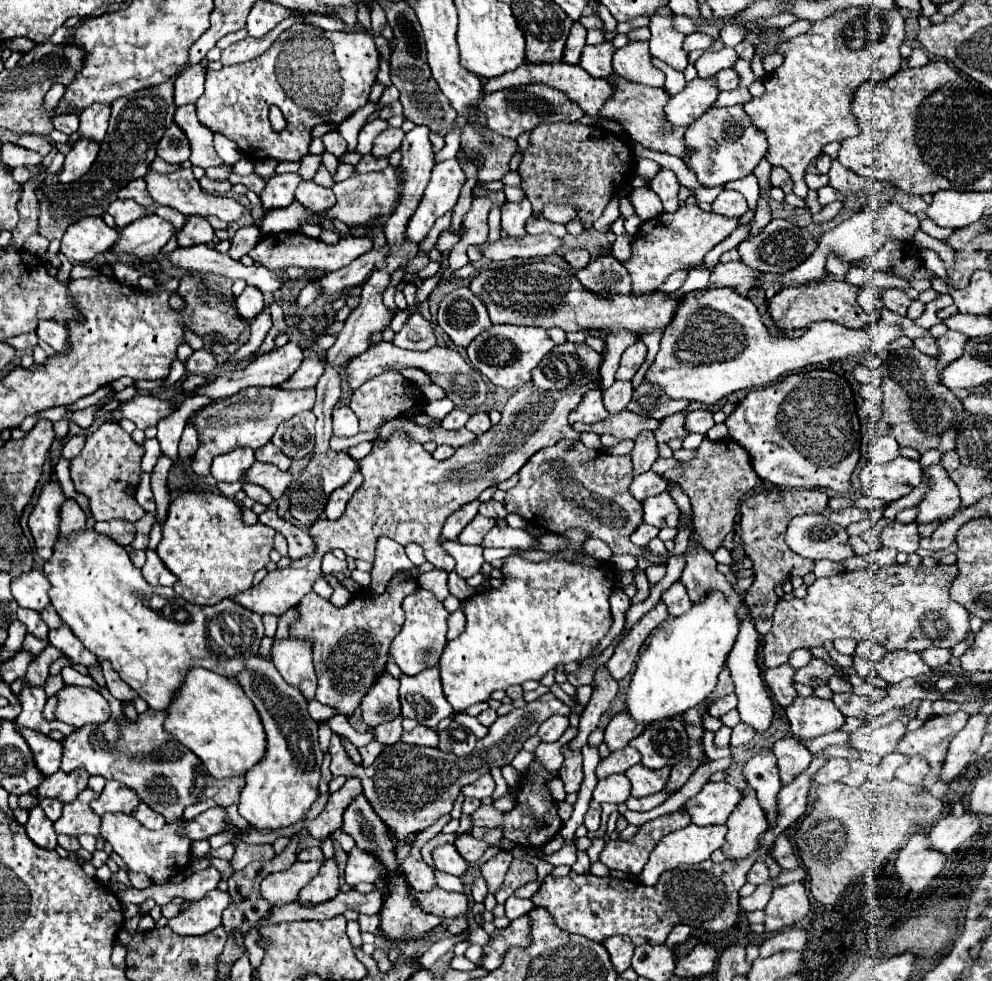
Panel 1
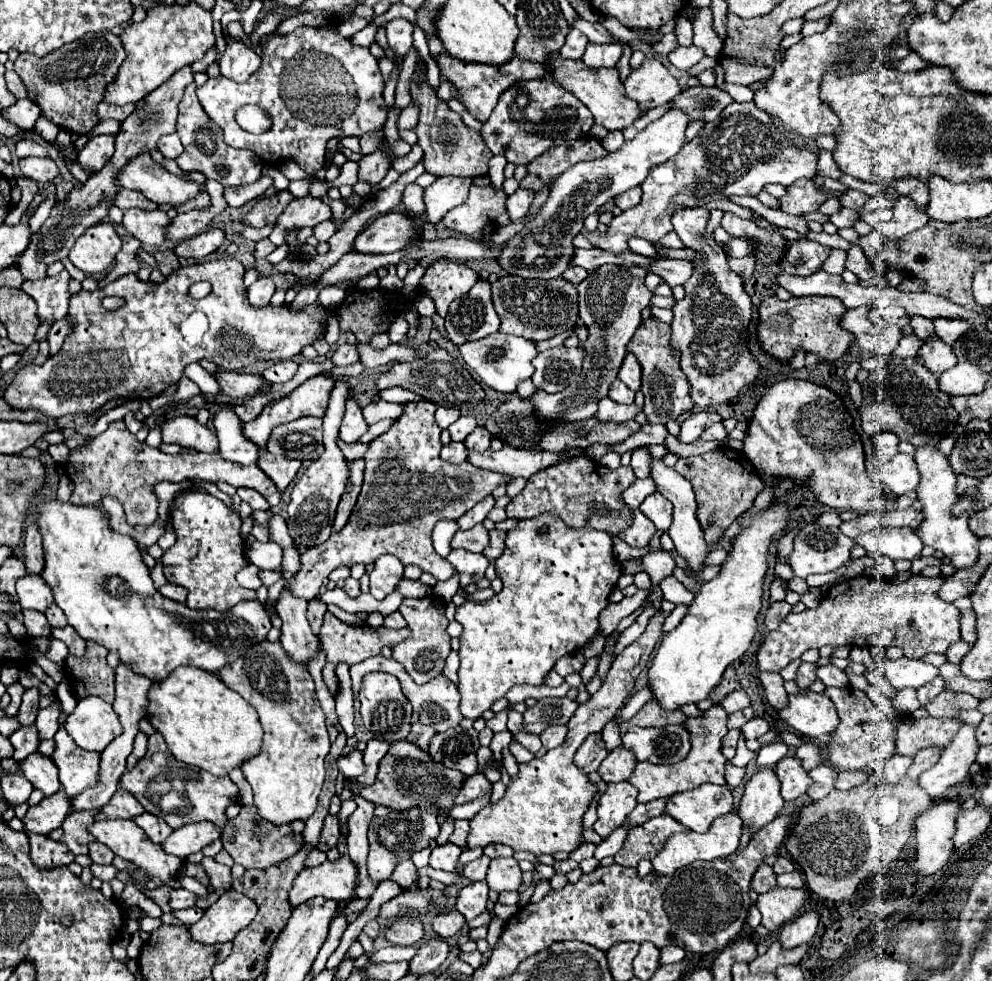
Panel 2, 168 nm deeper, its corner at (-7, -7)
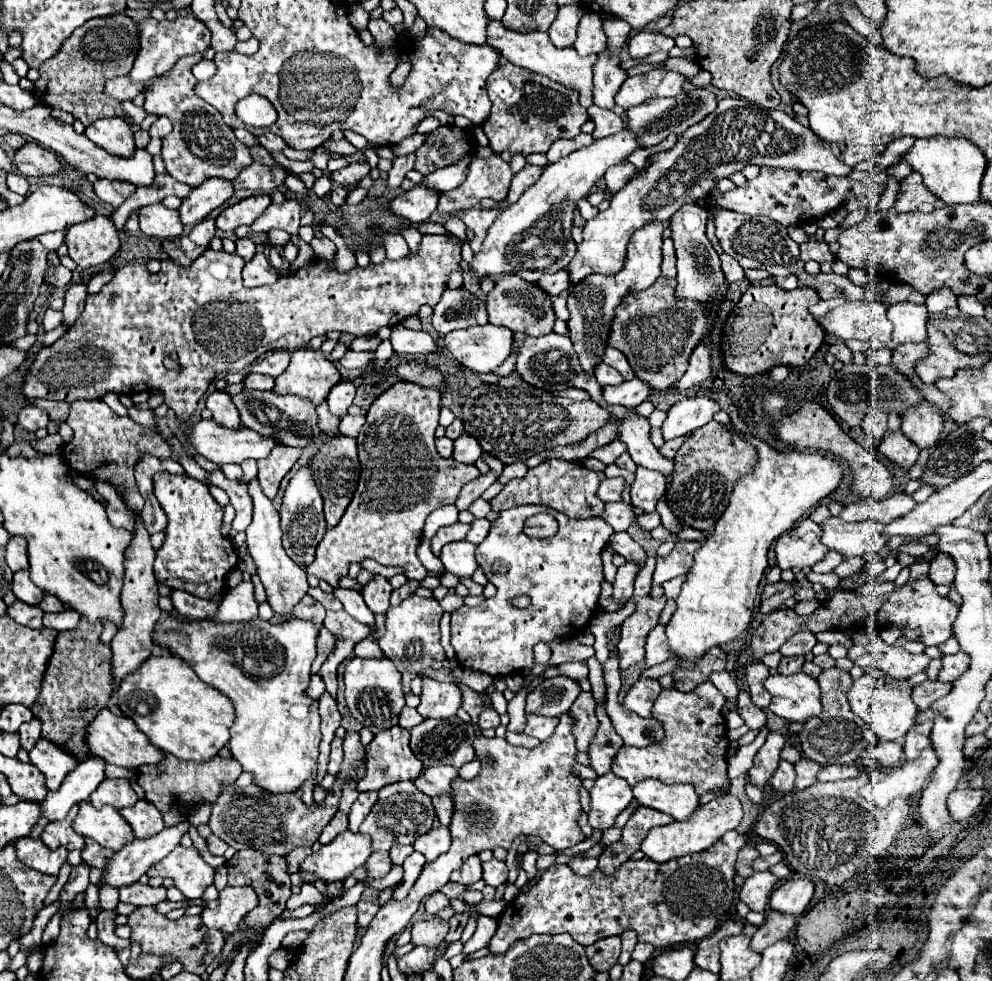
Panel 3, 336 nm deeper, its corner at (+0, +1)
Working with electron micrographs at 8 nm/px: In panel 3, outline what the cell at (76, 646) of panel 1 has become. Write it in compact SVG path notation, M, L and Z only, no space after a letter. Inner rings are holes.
M66 609L62 613L46 613L44 615L44 627L56 629L56 631L72 631L74 627L78 627L78 613L74 613L72 609Z

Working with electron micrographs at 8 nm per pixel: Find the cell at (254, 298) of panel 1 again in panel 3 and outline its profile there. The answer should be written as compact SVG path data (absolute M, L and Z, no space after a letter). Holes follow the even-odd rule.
M258 247L256 257L244 265L242 279L246 287L258 287L258 285L272 285L278 281L278 271L268 263L262 247Z

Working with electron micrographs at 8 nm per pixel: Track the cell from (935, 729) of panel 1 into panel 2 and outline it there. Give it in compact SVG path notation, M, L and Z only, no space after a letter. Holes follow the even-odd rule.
M901 715L897 719L897 741L895 753L913 757L923 747L945 747L961 729L961 723L955 719L935 719L931 715L915 719L911 715Z

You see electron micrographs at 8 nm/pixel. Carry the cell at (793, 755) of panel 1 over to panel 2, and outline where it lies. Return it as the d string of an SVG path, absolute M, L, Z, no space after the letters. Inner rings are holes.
M785 757L785 759L781 759L777 763L775 771L777 771L777 777L781 781L781 797L785 801L801 797L809 789L809 785L811 785L811 777L801 767L801 763L799 763L797 757Z

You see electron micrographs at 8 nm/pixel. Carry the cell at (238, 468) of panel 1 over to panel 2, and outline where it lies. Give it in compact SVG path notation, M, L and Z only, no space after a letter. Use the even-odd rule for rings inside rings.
M219 403L213 415L213 425L219 437L221 457L239 465L257 463L257 445L243 433L243 423L233 411L235 403Z

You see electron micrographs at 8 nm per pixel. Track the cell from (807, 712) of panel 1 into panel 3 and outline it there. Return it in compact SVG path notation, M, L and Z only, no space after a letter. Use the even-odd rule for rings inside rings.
M796 673L790 677L784 675L770 675L764 681L764 687L772 693L772 703L770 703L770 711L776 713L778 717L792 721L792 723L806 723L810 717L818 717L822 713L822 703L820 703L820 689L818 689L818 681L812 679L806 673Z

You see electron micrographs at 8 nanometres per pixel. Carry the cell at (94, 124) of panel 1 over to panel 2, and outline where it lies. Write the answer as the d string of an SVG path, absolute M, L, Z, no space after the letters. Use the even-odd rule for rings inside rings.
M101 101L97 107L97 113L101 119L125 119L129 117L129 113L133 113L133 109L135 109L133 103L117 107L117 105L109 105L107 101Z

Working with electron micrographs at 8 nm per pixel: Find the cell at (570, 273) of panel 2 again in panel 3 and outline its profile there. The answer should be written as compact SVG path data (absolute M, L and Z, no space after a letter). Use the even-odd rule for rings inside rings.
M560 269L556 273L550 273L550 275L544 275L540 281L538 281L538 287L540 289L546 289L546 293L550 295L558 295L562 293L564 289L570 289L570 273L566 269Z

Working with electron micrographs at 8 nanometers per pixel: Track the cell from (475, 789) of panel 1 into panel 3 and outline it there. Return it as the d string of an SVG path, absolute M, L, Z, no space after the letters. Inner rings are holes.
M440 765L440 767L426 767L426 773L422 773L422 777L418 777L418 781L414 783L428 797L442 797L450 793L452 781L456 777L458 777L458 769L450 765Z

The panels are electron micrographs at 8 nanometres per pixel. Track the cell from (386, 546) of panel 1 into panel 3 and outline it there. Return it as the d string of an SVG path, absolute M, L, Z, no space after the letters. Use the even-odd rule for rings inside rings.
M374 575L372 581L368 581L362 587L362 597L364 597L368 609L372 613L380 613L380 615L384 615L388 611L390 593L392 593L392 587L390 587L388 579L382 575Z

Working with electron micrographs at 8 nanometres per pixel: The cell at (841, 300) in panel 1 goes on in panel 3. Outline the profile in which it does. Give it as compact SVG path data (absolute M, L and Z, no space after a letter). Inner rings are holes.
M776 285L750 287L724 325L726 337L722 339L722 353L726 367L740 375L756 375L774 365L808 363L826 337L822 325L808 311L818 301L820 295L808 287L794 291L784 291Z

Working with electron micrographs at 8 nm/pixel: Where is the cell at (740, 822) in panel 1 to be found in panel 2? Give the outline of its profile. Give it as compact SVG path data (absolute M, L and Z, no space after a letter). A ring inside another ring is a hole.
M761 767L745 785L745 793L739 807L739 817L743 825L751 823L753 833L763 825L773 821L783 807L783 797L779 793L779 779L771 767Z

